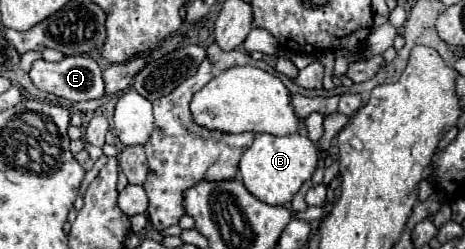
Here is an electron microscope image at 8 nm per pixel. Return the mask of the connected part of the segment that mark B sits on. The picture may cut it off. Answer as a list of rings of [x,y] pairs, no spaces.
[[[259,133],[255,135],[253,145],[243,153],[239,161],[239,175],[247,191],[255,195],[259,201],[267,205],[287,205],[291,203],[293,195],[301,189],[301,185],[311,179],[317,167],[317,159],[319,155],[315,143],[311,143],[307,135],[293,133],[285,137],[275,137]]]

